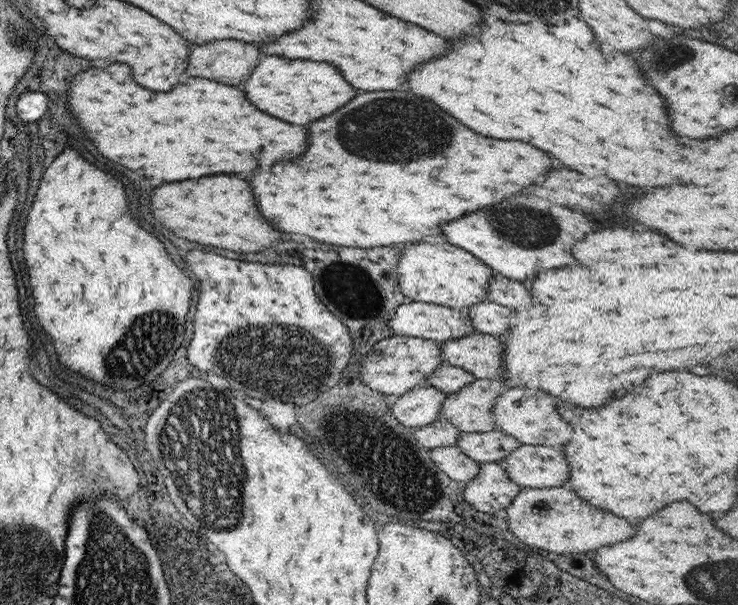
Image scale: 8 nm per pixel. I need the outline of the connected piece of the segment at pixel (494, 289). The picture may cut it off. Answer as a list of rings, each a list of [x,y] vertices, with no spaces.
[[[495,275],[486,288],[486,300],[501,306],[516,308],[529,300],[529,290],[522,282]]]

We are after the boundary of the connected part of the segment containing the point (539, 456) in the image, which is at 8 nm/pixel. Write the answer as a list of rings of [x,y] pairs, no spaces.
[[[519,445],[499,464],[520,487],[546,489],[561,486],[567,480],[569,464],[553,447]]]

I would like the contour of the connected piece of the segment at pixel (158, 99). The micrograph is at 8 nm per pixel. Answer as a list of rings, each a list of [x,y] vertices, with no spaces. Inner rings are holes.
[[[111,64],[107,68],[91,68],[87,72],[81,72],[73,78],[71,86],[69,86],[69,100],[67,100],[67,108],[69,112],[77,118],[77,122],[81,124],[81,128],[85,130],[85,134],[89,136],[89,140],[95,144],[95,148],[107,158],[107,160],[113,160],[115,164],[121,164],[125,166],[127,170],[133,170],[135,174],[141,174],[141,176],[153,176],[153,186],[161,186],[161,182],[179,182],[179,180],[187,180],[187,178],[199,178],[199,176],[213,176],[213,174],[227,174],[227,172],[243,172],[243,174],[251,174],[255,168],[257,168],[257,158],[247,158],[247,156],[259,156],[263,148],[269,150],[269,196],[291,196],[293,190],[291,190],[291,181],[276,181],[279,176],[275,176],[277,172],[281,172],[284,167],[293,168],[292,158],[299,156],[303,150],[305,150],[305,128],[303,126],[291,126],[287,122],[281,122],[277,118],[271,118],[267,116],[265,112],[261,114],[261,110],[253,108],[253,104],[249,100],[245,100],[245,94],[241,94],[241,90],[237,88],[229,88],[229,86],[223,86],[223,84],[217,84],[217,82],[209,82],[209,80],[201,80],[201,78],[191,78],[187,80],[185,84],[179,84],[175,86],[173,90],[169,92],[153,92],[153,90],[147,90],[147,88],[141,88],[133,82],[133,78],[129,76],[129,68],[123,66],[123,64]],[[219,146],[227,146],[229,150],[229,156],[231,158],[219,158]]]

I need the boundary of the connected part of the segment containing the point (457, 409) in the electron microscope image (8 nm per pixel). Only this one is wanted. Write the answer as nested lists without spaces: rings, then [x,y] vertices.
[[[474,379],[461,390],[447,393],[443,401],[440,418],[456,426],[461,433],[487,432],[494,429],[493,407],[496,398],[505,390],[498,379]]]

